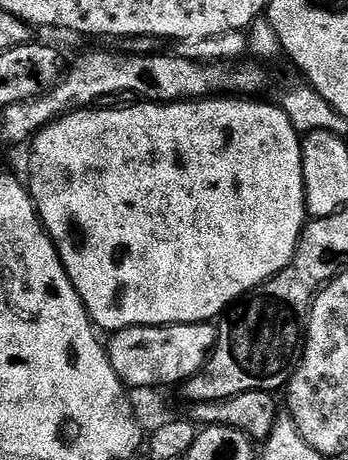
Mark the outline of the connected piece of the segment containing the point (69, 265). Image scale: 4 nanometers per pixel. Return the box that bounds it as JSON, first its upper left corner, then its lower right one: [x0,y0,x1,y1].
[27,95,307,331]

